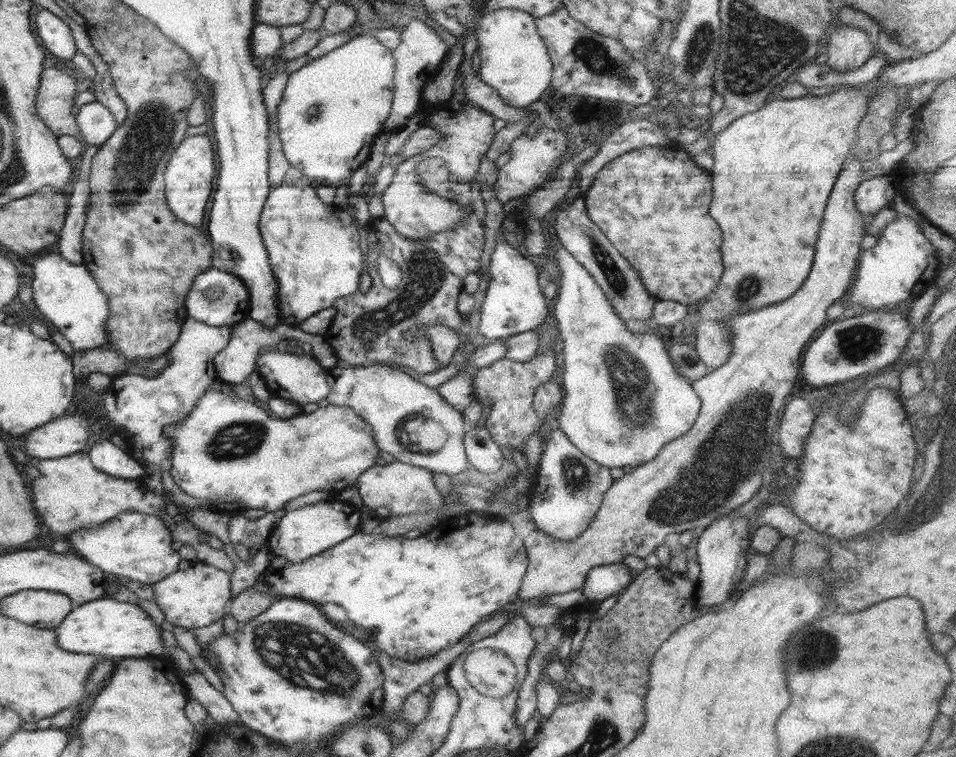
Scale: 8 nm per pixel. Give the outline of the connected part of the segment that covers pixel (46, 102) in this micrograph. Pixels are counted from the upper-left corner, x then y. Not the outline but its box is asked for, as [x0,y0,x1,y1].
[35,65,83,138]

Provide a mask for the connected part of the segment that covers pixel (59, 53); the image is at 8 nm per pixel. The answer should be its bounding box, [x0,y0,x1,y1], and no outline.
[34,9,77,60]

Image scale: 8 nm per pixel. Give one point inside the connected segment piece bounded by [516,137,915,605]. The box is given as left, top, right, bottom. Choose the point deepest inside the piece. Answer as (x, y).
(711, 470)

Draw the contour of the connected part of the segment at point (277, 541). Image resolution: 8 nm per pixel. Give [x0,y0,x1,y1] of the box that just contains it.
[268,498,360,562]

